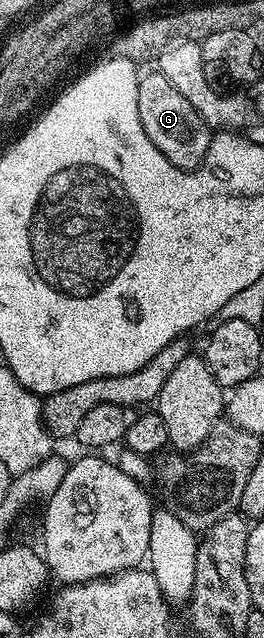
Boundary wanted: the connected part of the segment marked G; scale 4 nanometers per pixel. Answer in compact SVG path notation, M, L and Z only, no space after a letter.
M158 71L152 73L144 72L139 79L137 87L137 111L141 119L141 127L145 127L145 135L157 148L169 159L171 165L178 169L190 171L198 169L203 164L203 159L207 155L207 148L211 142L212 130L193 111L193 103L165 79L165 75Z

